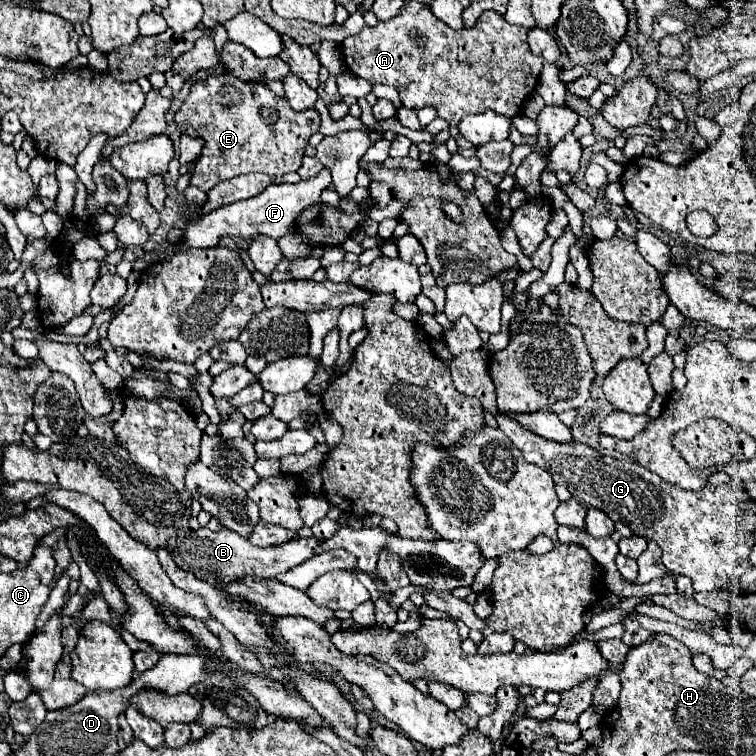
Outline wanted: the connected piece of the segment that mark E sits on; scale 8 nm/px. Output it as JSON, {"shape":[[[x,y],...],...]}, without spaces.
{"shape":[[[212,74],[190,88],[190,94],[174,114],[174,124],[180,132],[194,128],[204,138],[206,146],[190,184],[208,192],[218,182],[248,172],[264,172],[274,178],[296,172],[308,138],[320,128],[320,114],[316,110],[294,112],[266,84],[244,82],[232,74]]]}

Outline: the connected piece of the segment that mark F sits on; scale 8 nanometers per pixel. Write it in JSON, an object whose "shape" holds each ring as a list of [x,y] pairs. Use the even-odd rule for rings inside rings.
{"shape":[[[324,168],[316,178],[310,180],[300,180],[296,184],[272,184],[268,186],[264,192],[260,192],[258,196],[250,198],[250,200],[240,200],[234,204],[228,204],[224,208],[218,208],[210,214],[206,214],[202,220],[192,222],[186,226],[186,238],[180,250],[188,250],[188,248],[212,248],[218,244],[220,236],[244,236],[244,238],[252,238],[256,234],[266,234],[274,240],[278,240],[280,236],[284,236],[286,232],[290,232],[298,220],[298,216],[302,214],[302,210],[306,210],[308,206],[318,204],[320,200],[320,192],[332,182],[330,178],[330,170]]]}

